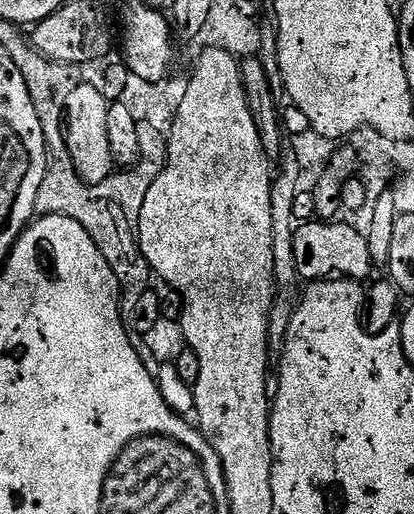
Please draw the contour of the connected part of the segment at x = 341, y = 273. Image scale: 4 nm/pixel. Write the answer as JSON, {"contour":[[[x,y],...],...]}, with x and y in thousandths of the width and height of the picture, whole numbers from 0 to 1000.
{"contour":[[[826,428],[725,434],[710,451],[713,508],[737,545],[882,545],[906,525],[884,457]]]}

